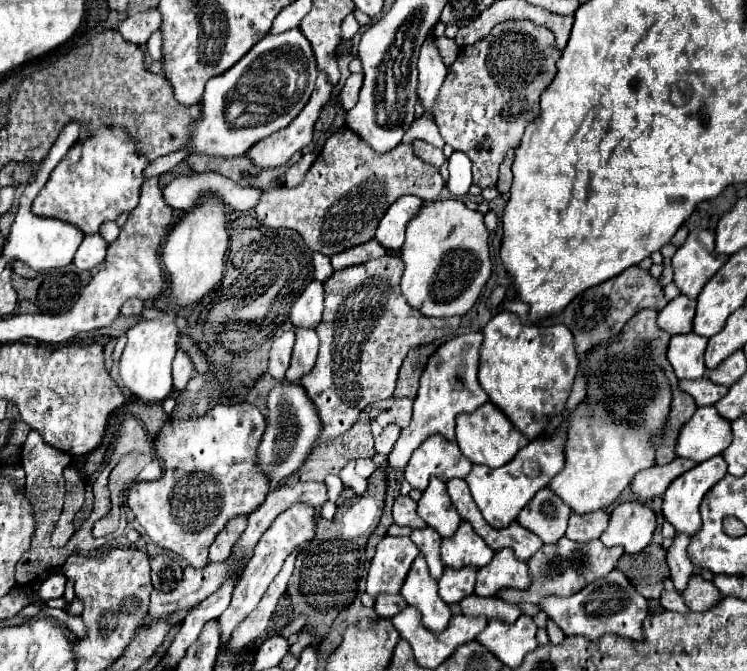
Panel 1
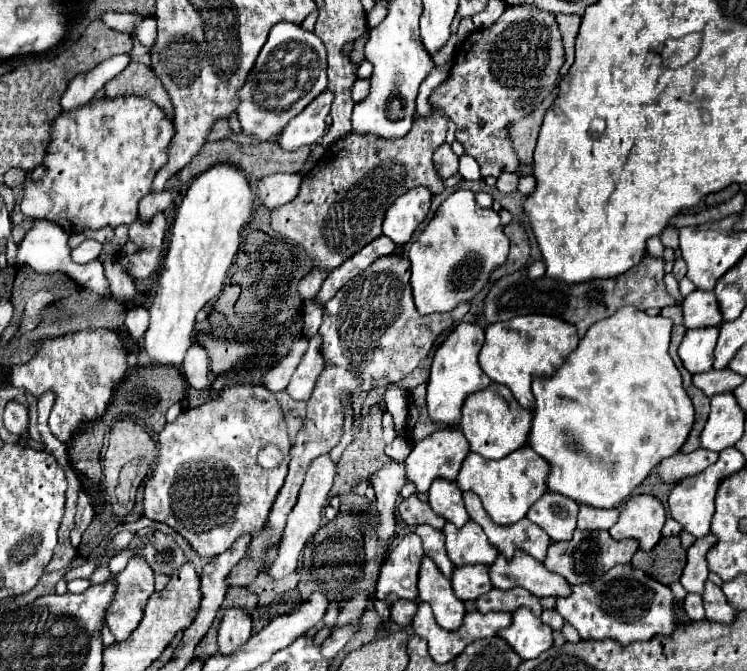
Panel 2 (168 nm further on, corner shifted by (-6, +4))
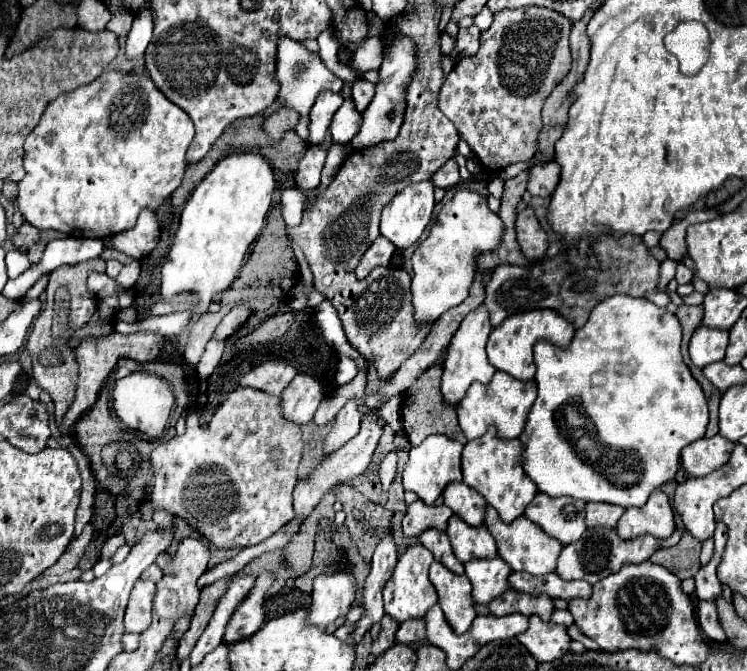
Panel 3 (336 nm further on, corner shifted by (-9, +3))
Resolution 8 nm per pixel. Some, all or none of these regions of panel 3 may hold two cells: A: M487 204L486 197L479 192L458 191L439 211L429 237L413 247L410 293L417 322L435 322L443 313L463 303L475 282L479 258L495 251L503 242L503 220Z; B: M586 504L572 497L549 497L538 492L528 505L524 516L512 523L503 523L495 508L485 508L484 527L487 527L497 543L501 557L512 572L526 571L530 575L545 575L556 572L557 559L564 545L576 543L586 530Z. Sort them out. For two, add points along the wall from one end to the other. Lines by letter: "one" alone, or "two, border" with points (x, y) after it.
A: one
B: two, border (523, 516), (529, 518), (563, 545)

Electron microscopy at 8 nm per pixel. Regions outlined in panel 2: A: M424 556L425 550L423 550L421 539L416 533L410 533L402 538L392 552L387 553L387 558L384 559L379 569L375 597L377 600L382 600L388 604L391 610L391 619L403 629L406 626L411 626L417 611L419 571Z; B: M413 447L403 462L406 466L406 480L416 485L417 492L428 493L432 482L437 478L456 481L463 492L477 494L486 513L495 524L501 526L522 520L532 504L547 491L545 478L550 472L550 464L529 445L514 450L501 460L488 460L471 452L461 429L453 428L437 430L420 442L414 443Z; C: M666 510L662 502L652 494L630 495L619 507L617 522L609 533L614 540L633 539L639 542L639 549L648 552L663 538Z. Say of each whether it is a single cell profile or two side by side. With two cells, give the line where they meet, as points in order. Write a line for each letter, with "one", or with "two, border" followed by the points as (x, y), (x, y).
A: two, border (417, 602), (408, 599), (397, 600), (389, 607)
B: two, border (470, 451), (463, 459), (455, 480)
C: one

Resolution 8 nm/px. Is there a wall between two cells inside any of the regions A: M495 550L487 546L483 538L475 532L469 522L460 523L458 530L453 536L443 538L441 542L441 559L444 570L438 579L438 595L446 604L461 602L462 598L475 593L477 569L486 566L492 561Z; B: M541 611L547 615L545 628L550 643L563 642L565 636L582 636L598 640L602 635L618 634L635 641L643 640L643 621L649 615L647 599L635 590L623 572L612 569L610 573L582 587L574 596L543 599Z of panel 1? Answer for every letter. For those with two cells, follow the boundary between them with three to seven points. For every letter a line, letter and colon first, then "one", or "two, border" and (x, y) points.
A: two, border (445, 567), (469, 565), (476, 569)
B: two, border (547, 618), (549, 617), (565, 635)

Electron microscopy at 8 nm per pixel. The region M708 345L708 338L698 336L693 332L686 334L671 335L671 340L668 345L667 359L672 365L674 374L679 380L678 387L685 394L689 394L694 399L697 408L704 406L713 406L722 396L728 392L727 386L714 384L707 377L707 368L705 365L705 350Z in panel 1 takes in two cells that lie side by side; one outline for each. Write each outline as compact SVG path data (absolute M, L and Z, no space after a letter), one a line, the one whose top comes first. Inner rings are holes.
M693 332L671 335L667 359L678 380L699 380L707 375L705 350L708 338Z
M707 375L699 380L679 380L678 387L694 399L697 408L713 406L728 392L727 386L714 384Z

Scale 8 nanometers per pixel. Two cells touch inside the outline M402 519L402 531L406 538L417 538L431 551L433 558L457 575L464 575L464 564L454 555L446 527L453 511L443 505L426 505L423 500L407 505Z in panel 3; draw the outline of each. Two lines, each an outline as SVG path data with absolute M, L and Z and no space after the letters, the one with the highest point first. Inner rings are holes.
M423 500L407 505L405 516L402 519L402 531L406 538L417 538L426 529L439 529L446 531L449 518L452 517L453 511L443 505L426 505Z
M426 529L418 535L419 541L425 548L431 551L433 558L457 575L464 575L464 564L458 561L447 532L439 529Z

